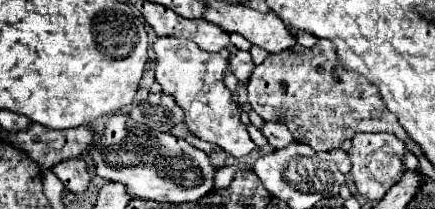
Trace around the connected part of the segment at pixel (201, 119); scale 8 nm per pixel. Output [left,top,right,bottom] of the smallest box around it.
[155,38,255,158]

